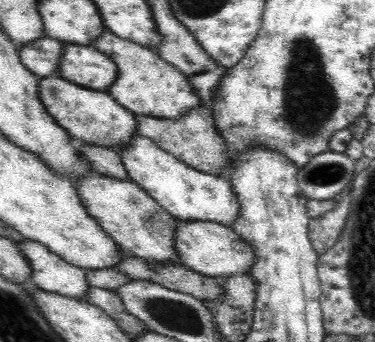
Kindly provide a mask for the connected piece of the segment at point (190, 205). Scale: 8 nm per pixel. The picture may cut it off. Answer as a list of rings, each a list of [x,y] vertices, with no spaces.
[[[135,137],[116,151],[124,163],[129,179],[136,182],[149,197],[179,221],[212,221],[232,226],[240,215],[240,205],[233,193],[231,180],[200,172],[180,162],[171,153],[146,137]]]

